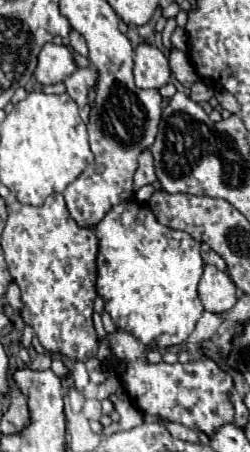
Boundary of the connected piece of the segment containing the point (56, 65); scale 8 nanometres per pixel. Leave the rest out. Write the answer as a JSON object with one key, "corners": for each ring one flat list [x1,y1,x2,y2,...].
{"corners":[[49,42,39,52,35,78,39,84,57,84,57,82,63,82,67,76,71,76,75,70,77,70,77,64,69,48]]}

